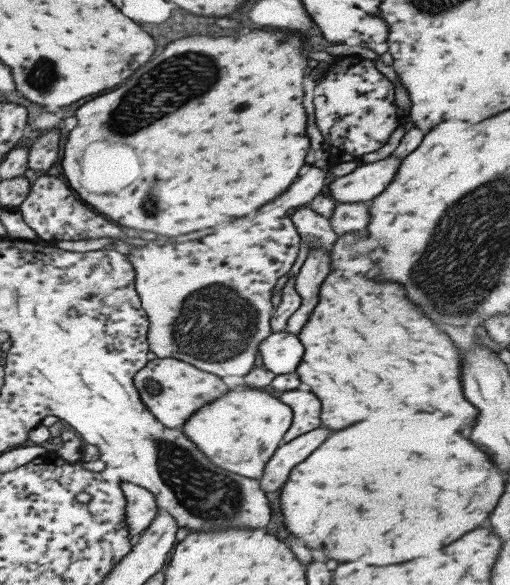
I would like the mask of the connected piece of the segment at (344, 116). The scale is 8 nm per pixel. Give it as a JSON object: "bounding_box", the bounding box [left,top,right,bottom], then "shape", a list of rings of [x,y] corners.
{"bounding_box":[314,57,401,164],"shape":[[[354,57],[336,59],[317,83],[314,96],[316,123],[324,138],[322,149],[331,157],[331,164],[359,161],[363,154],[379,150],[401,123],[395,105],[394,84],[377,70],[371,60]]]}

